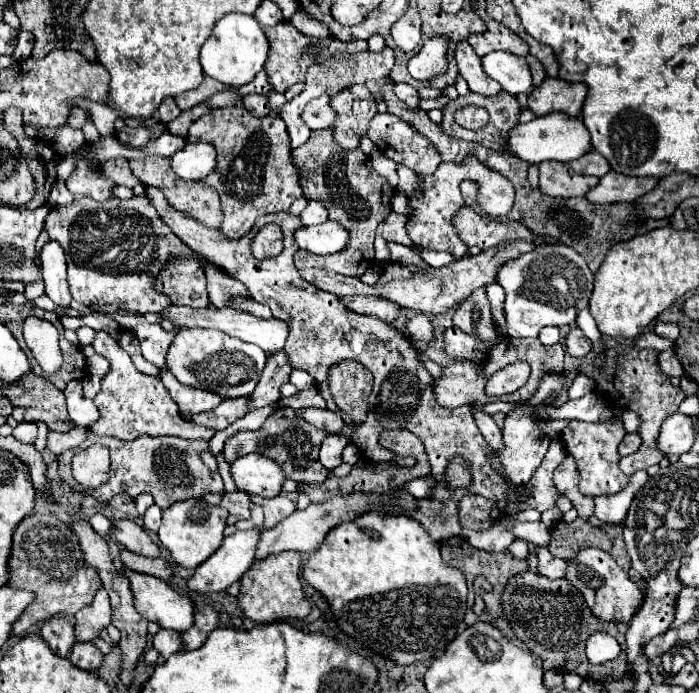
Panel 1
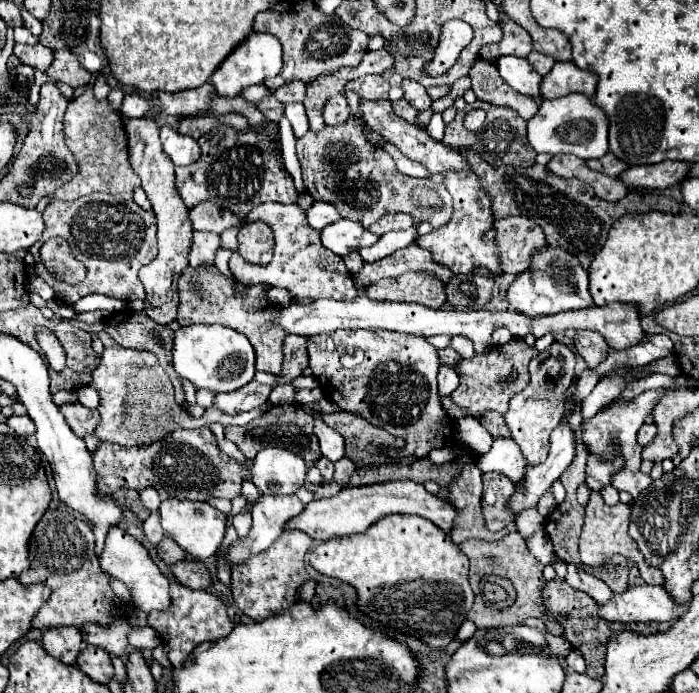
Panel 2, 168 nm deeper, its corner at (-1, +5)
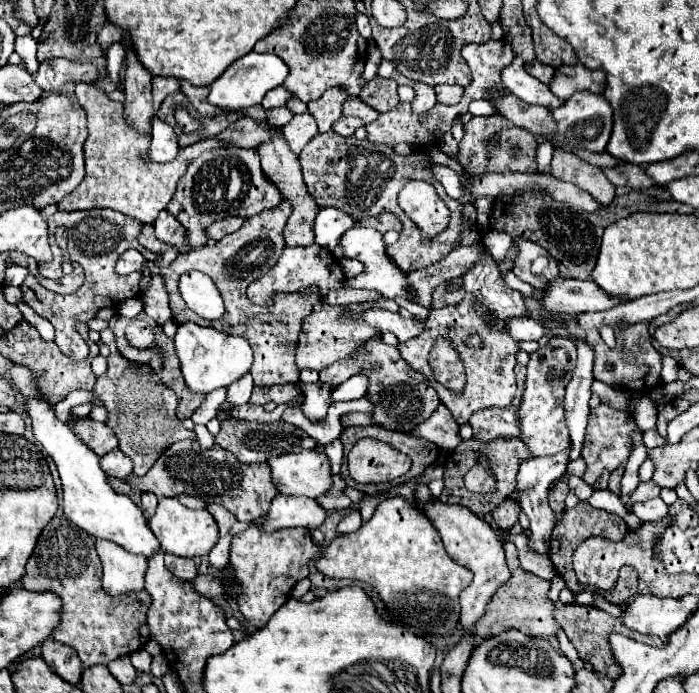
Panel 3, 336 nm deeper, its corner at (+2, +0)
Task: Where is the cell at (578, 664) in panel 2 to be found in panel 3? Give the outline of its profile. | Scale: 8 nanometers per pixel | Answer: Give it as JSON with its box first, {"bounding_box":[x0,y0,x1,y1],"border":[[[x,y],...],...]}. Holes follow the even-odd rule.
{"bounding_box":[557,633,579,661],"border":[[[561,633],[561,635],[557,635],[557,639],[559,639],[559,643],[561,643],[561,651],[563,651],[563,655],[565,655],[567,659],[571,659],[571,661],[577,661],[579,655],[577,655],[573,643],[567,639],[567,635]]]}

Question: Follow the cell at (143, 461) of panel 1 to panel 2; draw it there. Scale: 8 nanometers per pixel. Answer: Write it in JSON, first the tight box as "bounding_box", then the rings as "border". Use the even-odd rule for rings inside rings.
{"bounding_box":[90,428,250,500],"border":[[[210,428],[176,430],[148,446],[124,448],[112,442],[100,442],[98,450],[90,454],[98,474],[96,490],[102,496],[110,496],[118,488],[132,488],[140,492],[152,486],[158,490],[162,500],[208,500],[212,496],[232,500],[240,496],[242,478],[250,478],[248,464],[242,466],[218,450]]]}

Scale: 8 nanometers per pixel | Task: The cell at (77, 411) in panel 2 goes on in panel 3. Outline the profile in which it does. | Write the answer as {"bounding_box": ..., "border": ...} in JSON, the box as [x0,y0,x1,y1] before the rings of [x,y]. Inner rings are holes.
{"bounding_box":[73,419,117,457],"border":[[[91,419],[75,421],[73,433],[75,433],[89,449],[93,449],[99,457],[103,457],[105,453],[117,449],[117,437],[115,437],[113,429],[109,429],[105,423],[97,423],[97,421],[91,421]]]}

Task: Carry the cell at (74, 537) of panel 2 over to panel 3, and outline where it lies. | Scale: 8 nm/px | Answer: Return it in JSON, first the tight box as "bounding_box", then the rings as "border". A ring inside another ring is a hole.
{"bounding_box":[21,515,149,667],"border":[[[55,515],[43,529],[27,563],[27,575],[21,579],[21,587],[29,591],[51,591],[61,597],[63,617],[61,625],[53,631],[53,639],[73,647],[83,667],[107,665],[117,657],[143,649],[149,641],[149,593],[139,591],[121,597],[105,593],[101,587],[101,561],[95,551],[95,539],[89,537],[89,533],[81,533],[81,529],[63,515]]]}

